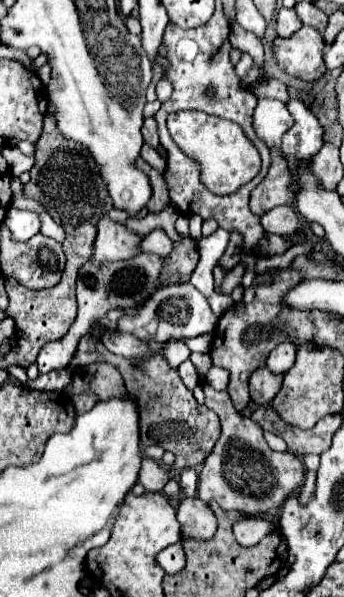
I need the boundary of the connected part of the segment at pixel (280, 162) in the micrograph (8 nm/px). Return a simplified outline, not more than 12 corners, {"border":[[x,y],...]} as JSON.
{"border":[[277,150],[267,178],[251,192],[249,208],[263,216],[295,204],[287,162]]}

